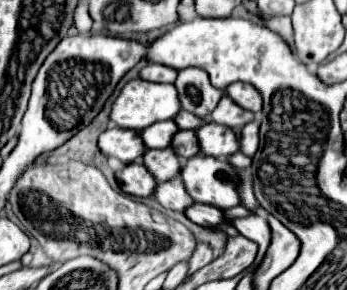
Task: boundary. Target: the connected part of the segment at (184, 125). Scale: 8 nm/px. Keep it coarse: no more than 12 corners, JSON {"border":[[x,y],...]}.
{"border":[[181,110],[175,116],[175,124],[181,130],[195,130],[203,120]]}

